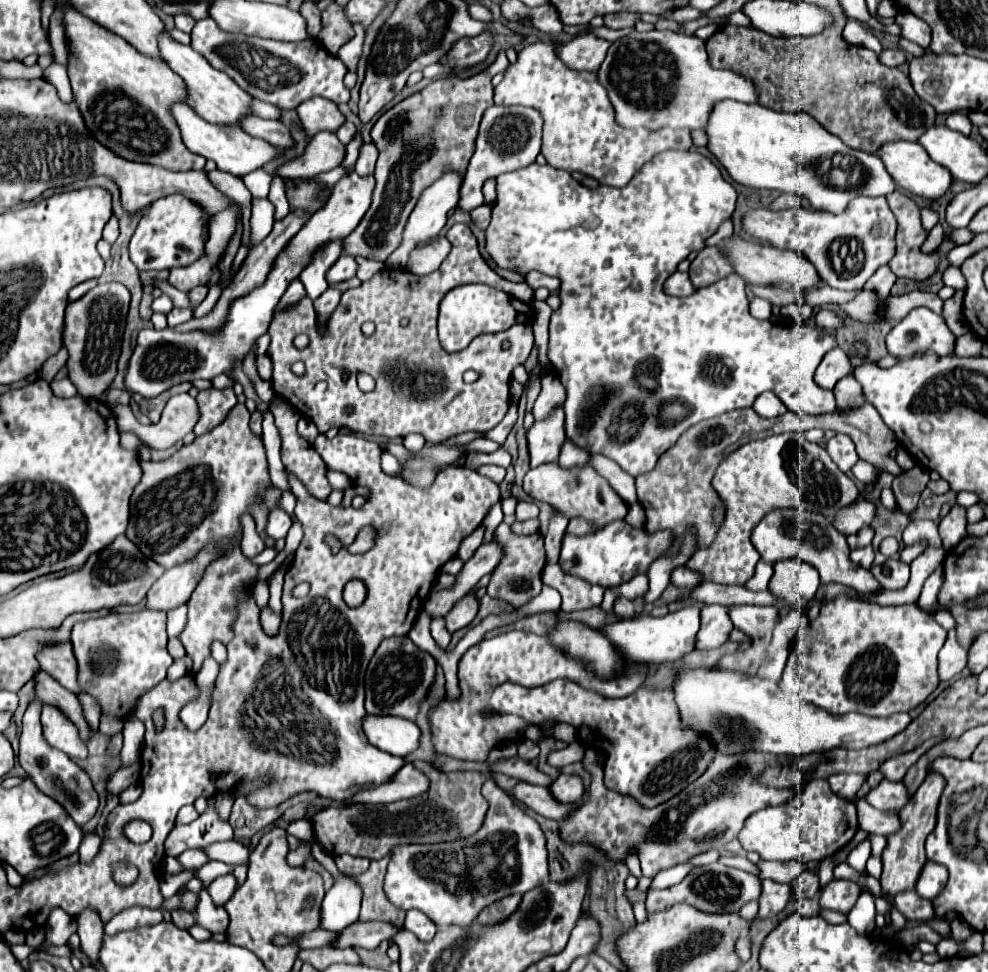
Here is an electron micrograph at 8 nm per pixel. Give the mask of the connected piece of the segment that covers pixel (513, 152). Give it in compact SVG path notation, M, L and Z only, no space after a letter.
M493 105L483 113L481 127L479 127L479 137L477 137L477 149L471 157L469 167L467 167L465 181L463 181L463 187L461 187L461 197L459 197L459 203L457 203L457 207L463 209L463 211L471 211L471 209L475 209L483 203L481 187L487 179L493 179L501 173L517 171L525 165L531 165L541 151L541 125L543 125L541 119L519 117L519 119L503 125L503 115L541 115L541 113L537 109L521 107L521 105L513 105L513 107Z

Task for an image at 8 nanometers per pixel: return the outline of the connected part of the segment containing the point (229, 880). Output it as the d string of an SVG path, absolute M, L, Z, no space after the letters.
M225 875L225 877L217 877L211 885L209 885L209 895L213 899L215 905L225 905L229 901L229 897L235 891L235 877L233 875Z

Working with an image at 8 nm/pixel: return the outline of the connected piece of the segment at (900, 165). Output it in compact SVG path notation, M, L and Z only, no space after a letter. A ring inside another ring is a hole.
M913 141L883 143L875 151L875 155L883 161L887 173L893 177L897 187L901 187L901 189L905 189L905 191L909 191L913 195L921 195L921 197L927 197L927 199L937 199L951 185L949 171L945 171L945 167L937 167L937 163L933 163L929 159L929 155L925 155L925 149L919 143L913 143Z

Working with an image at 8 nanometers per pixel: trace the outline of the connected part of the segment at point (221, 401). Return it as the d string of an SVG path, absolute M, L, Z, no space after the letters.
M205 389L199 391L197 407L199 407L199 421L193 427L195 435L205 435L213 427L217 427L225 415L237 405L237 397L233 389Z

